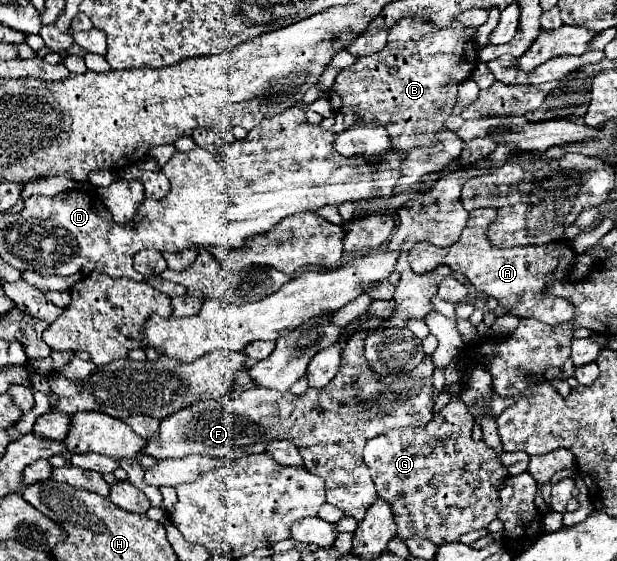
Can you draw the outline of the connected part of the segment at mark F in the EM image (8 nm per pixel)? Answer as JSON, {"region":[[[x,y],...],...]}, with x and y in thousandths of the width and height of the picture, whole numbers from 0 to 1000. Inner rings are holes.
{"region":[[[596,586],[564,604],[554,622],[551,661],[525,693],[499,693],[486,708],[467,697],[454,708],[454,701],[444,704],[441,697],[412,690],[392,701],[373,701],[353,715],[321,715],[263,747],[253,783],[240,779],[230,804],[253,818],[301,815],[311,807],[392,815],[399,807],[428,804],[441,783],[476,786],[496,836],[528,857],[528,893],[558,911],[558,918],[587,929],[593,907],[613,886],[596,832],[590,832],[587,822],[590,793],[632,765],[690,761],[690,754],[700,750],[703,725],[703,654],[697,636],[687,636],[681,651],[652,672],[613,672],[600,661],[596,647],[587,643],[590,626],[580,629],[580,601],[593,601],[593,594]]]}

